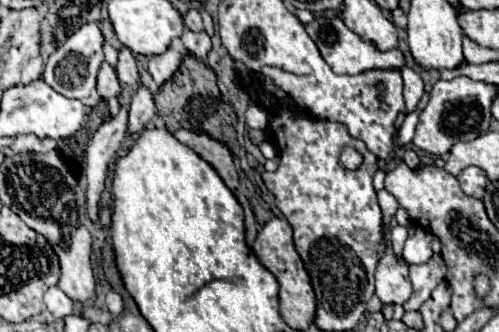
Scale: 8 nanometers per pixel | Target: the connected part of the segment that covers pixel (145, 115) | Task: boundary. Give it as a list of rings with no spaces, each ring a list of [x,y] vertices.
[[[139,86],[137,94],[133,96],[131,106],[129,106],[129,130],[127,130],[127,134],[133,136],[133,134],[143,132],[145,124],[153,118],[153,114],[155,114],[153,96],[147,88]]]

